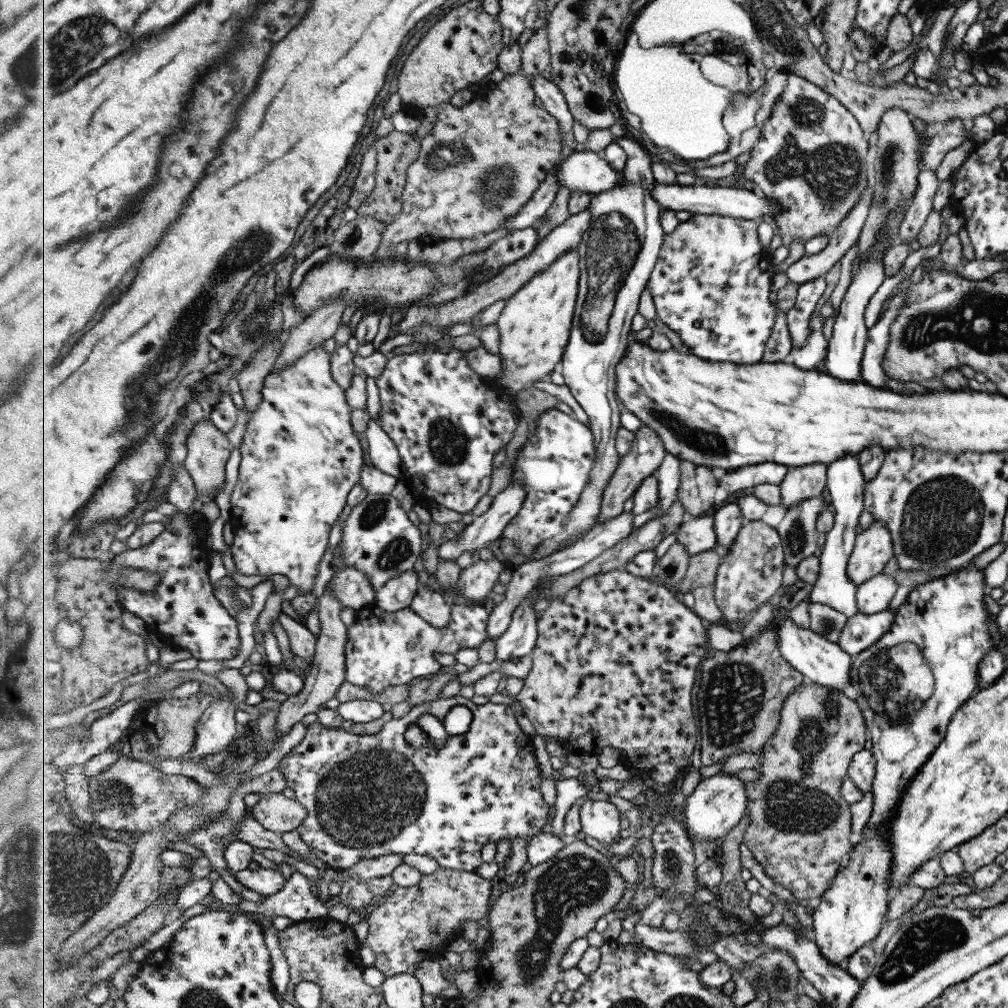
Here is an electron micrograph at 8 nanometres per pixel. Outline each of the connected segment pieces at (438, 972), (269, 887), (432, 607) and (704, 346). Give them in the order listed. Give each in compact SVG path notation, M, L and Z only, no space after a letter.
M426 960L418 964L416 976L421 980L426 994L442 995L448 999L460 997L460 990L455 983L442 976L441 960Z
M260 867L257 870L246 868L234 873L237 878L252 891L262 896L273 896L287 886L286 876L279 869Z
M423 585L418 596L414 599L412 608L418 612L422 618L426 618L430 624L446 626L452 622L453 605L446 602L446 596L438 593L429 585Z
M692 213L688 221L684 221L673 233L667 234L661 253L661 260L657 263L648 289L655 299L655 305L660 319L681 336L682 341L690 348L690 351L710 361L734 361L738 364L756 364L765 360L769 340L774 335L781 308L770 300L772 288L774 288L774 276L776 266L771 262L771 256L762 246L760 234L761 221L739 219L718 214Z

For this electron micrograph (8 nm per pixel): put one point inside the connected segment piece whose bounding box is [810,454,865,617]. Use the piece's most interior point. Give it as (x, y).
(845, 486)

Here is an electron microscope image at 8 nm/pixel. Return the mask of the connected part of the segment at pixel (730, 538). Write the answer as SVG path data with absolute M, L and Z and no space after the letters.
M740 500L726 503L715 514L716 529L719 539L717 550L727 554L732 550L737 539L741 536L742 528L747 522Z

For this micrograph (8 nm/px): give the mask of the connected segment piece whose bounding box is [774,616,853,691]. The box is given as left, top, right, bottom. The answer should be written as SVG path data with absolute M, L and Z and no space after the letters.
M775 616L774 619L778 626L778 634L780 634L780 648L794 667L800 669L802 674L808 676L813 683L826 685L836 691L844 691L844 687L850 684L853 668L853 657L850 653L820 633L798 626L790 617Z

